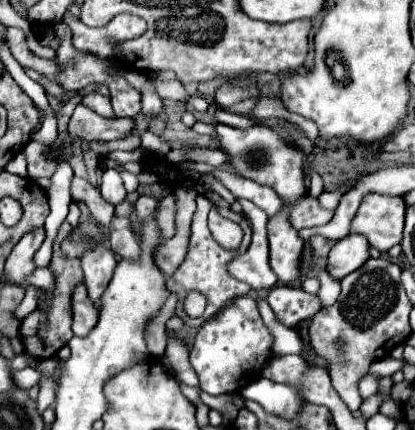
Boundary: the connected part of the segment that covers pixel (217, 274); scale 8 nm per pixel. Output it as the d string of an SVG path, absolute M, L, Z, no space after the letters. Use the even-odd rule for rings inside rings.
M199 195L199 197L197 197L197 211L195 211L193 223L191 223L191 239L189 239L189 249L187 249L185 261L179 265L179 269L177 269L177 271L171 275L171 279L167 281L167 289L177 295L177 299L181 301L181 305L183 305L185 295L187 295L191 289L201 291L201 293L207 297L205 313L203 313L201 317L197 317L197 319L191 319L191 317L183 311L183 307L179 305L179 301L177 301L175 315L181 317L181 319L185 321L185 325L189 325L189 327L201 327L207 319L211 319L213 315L217 315L221 307L225 307L225 305L229 305L233 299L243 297L243 295L249 293L249 285L245 285L245 283L233 279L233 277L227 273L225 267L227 267L227 261L231 261L235 255L239 255L239 253L243 253L243 251L247 249L249 237L251 237L251 227L249 227L247 219L245 219L243 215L231 213L231 217L243 227L245 237L243 237L243 243L241 243L237 249L223 249L223 247L211 237L211 233L209 233L209 229L207 229L207 213L209 213L211 207L213 207L211 199L207 199L205 195ZM183 293L185 293L185 295L183 295Z

